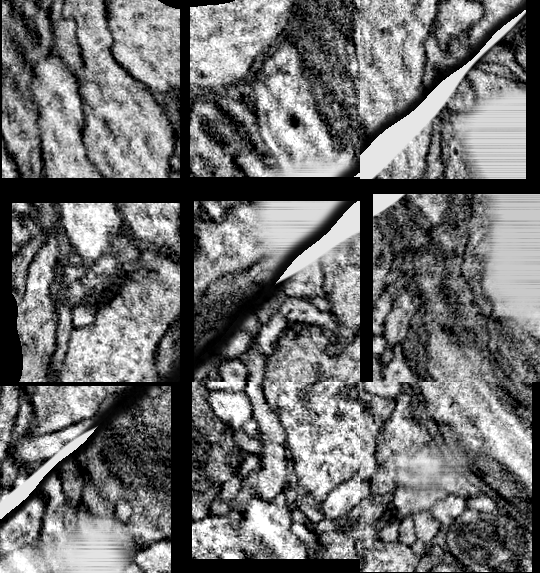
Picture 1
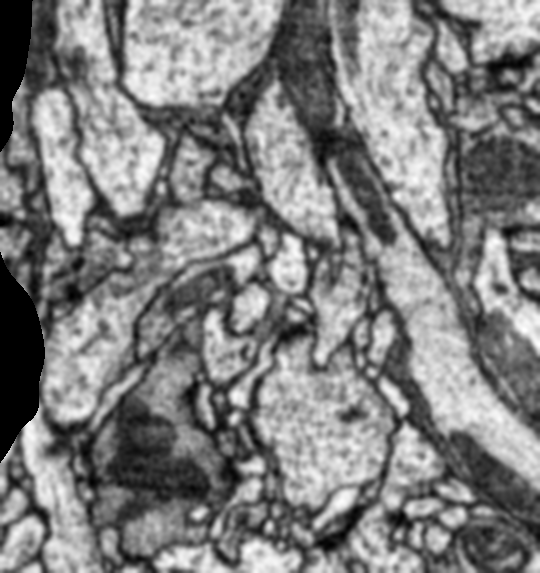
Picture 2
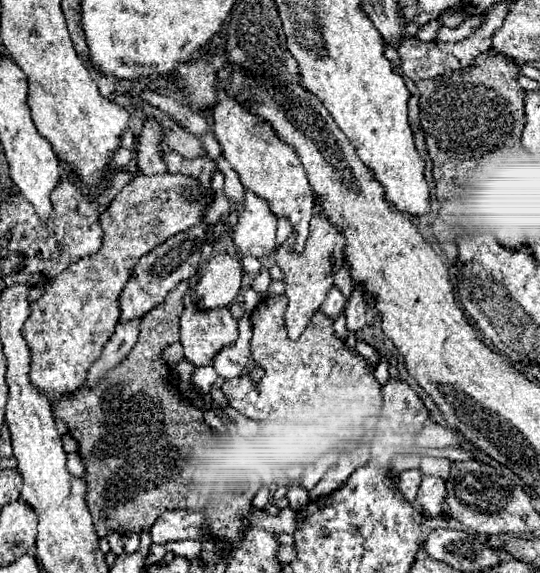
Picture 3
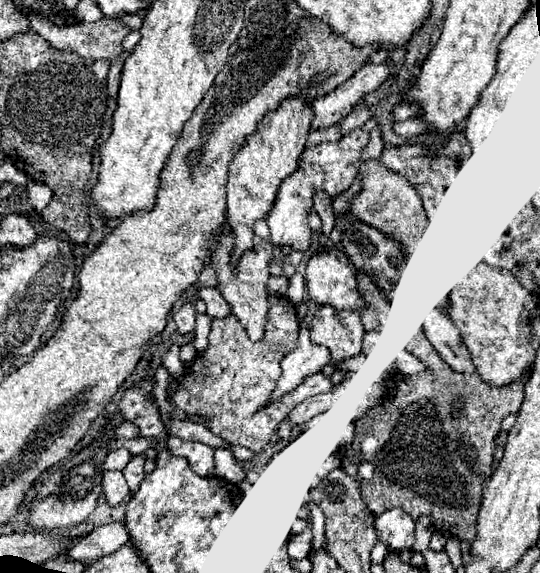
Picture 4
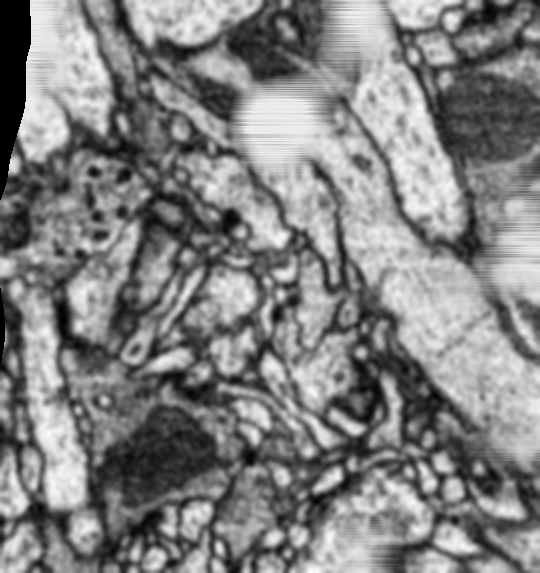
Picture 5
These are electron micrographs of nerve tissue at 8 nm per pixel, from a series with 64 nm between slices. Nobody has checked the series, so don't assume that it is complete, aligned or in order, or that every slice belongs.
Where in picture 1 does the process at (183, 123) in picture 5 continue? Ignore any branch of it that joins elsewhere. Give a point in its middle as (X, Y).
(264, 168)

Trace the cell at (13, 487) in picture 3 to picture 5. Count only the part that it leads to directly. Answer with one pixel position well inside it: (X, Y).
(31, 464)

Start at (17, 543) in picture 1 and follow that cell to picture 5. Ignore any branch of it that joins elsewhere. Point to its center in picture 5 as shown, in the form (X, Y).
(26, 546)

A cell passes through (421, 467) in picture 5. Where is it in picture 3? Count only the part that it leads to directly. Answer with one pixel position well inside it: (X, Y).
(410, 483)

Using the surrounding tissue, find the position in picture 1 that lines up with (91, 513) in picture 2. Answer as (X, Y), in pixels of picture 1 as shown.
(79, 507)

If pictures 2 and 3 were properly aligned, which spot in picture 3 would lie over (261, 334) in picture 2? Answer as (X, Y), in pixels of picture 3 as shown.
(239, 300)

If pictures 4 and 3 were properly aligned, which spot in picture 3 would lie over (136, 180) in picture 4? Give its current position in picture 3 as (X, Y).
(398, 191)

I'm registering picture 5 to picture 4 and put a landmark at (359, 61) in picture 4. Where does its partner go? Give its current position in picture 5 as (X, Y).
(185, 79)

